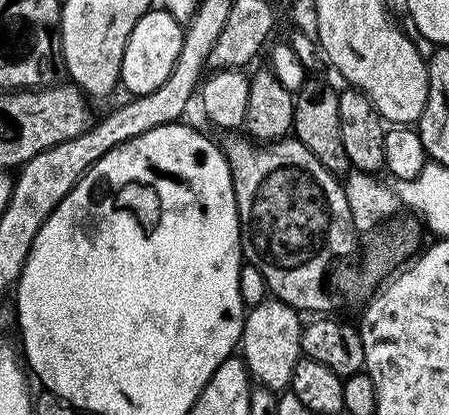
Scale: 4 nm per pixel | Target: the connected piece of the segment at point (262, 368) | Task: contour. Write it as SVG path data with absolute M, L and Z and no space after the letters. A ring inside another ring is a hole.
M271 296L247 311L240 354L248 366L249 374L259 385L277 392L285 391L291 385L294 368L302 357L302 326L301 311Z

